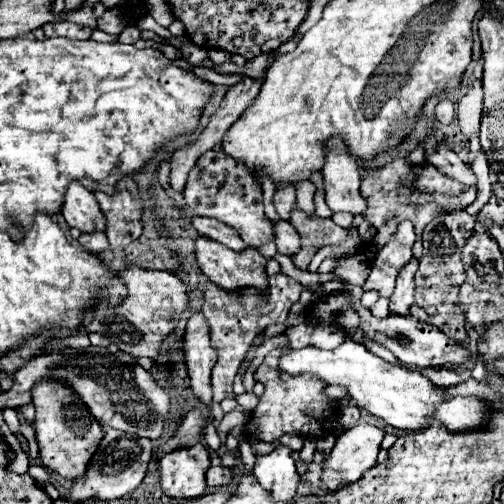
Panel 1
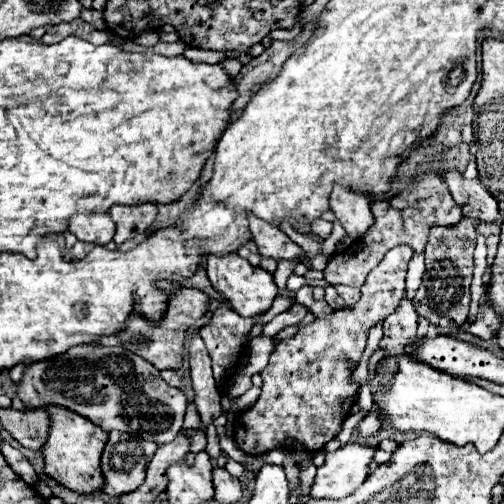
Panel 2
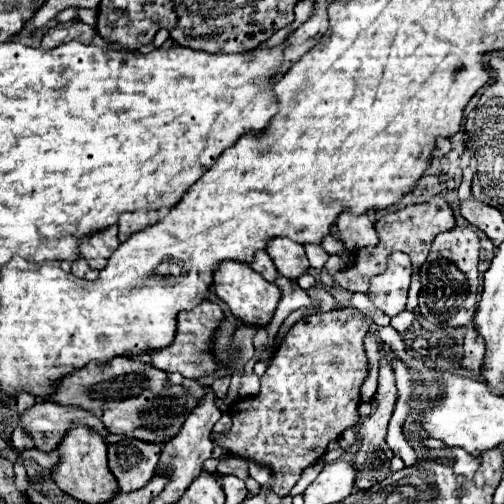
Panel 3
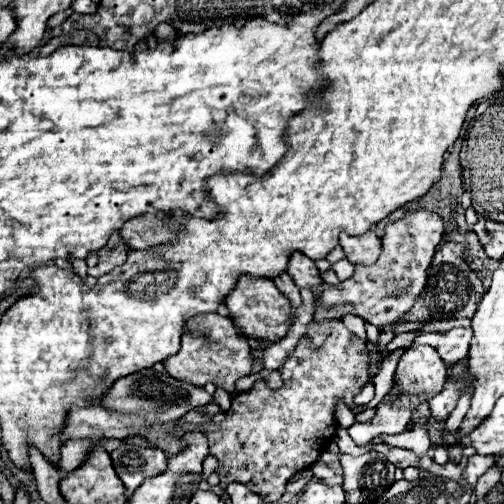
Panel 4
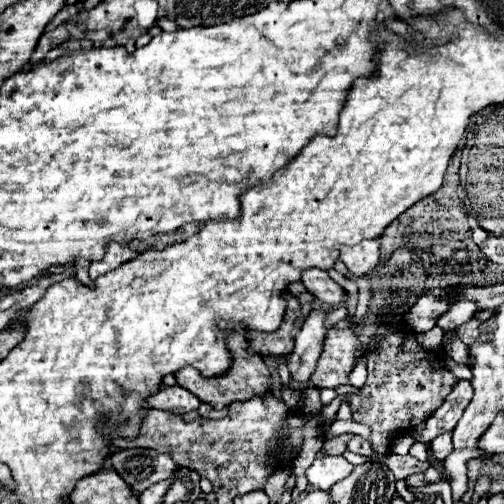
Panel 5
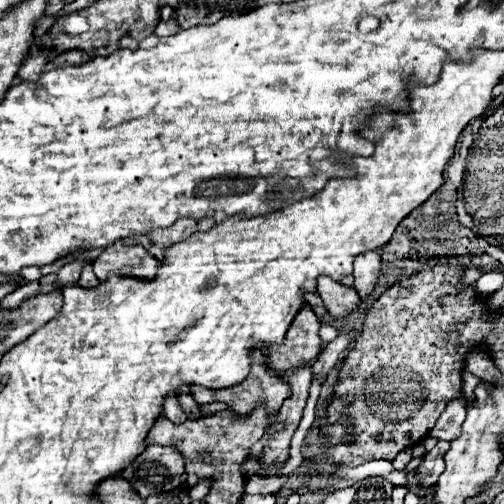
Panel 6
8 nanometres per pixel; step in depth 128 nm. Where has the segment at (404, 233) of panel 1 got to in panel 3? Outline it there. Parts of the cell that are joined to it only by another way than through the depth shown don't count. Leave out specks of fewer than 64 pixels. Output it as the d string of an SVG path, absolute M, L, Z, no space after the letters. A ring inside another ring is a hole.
M392 252L388 266L380 276L370 280L368 298L388 316L396 316L406 308L406 294L412 276L412 262L404 252ZM342 308L332 312L318 312L296 322L286 334L284 342L274 350L268 370L262 376L262 388L258 396L242 398L230 408L232 428L228 434L214 434L218 444L234 456L252 460L256 464L268 466L276 472L278 496L290 496L290 490L300 480L306 466L314 464L324 456L326 446L340 438L344 430L358 426L358 404L360 386L368 376L368 358L364 352L364 336L368 334L372 318L356 308Z

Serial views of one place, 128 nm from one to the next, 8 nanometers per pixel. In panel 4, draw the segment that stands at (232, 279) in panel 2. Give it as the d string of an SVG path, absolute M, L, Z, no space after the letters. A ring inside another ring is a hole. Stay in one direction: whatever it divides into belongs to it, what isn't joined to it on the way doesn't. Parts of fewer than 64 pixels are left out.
M246 274L240 276L234 290L226 296L226 308L242 336L272 340L272 342L278 342L280 338L286 336L290 300L274 286L274 282L270 278L252 278Z

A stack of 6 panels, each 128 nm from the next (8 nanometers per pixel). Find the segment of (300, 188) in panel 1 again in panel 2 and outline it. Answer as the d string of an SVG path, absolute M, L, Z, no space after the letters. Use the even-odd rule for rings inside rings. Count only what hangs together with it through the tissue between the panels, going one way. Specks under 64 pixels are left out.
M316 218L312 224L310 224L310 228L312 228L312 232L314 234L318 234L320 238L328 238L330 236L330 230L332 230L332 222L326 222L326 220L322 220L322 218Z

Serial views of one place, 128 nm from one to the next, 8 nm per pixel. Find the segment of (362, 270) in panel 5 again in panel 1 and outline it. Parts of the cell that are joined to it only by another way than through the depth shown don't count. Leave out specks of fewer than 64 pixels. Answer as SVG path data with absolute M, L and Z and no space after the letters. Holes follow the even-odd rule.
M340 136L326 142L326 164L322 168L326 204L332 212L364 214L366 200L360 196L360 170L356 158Z

